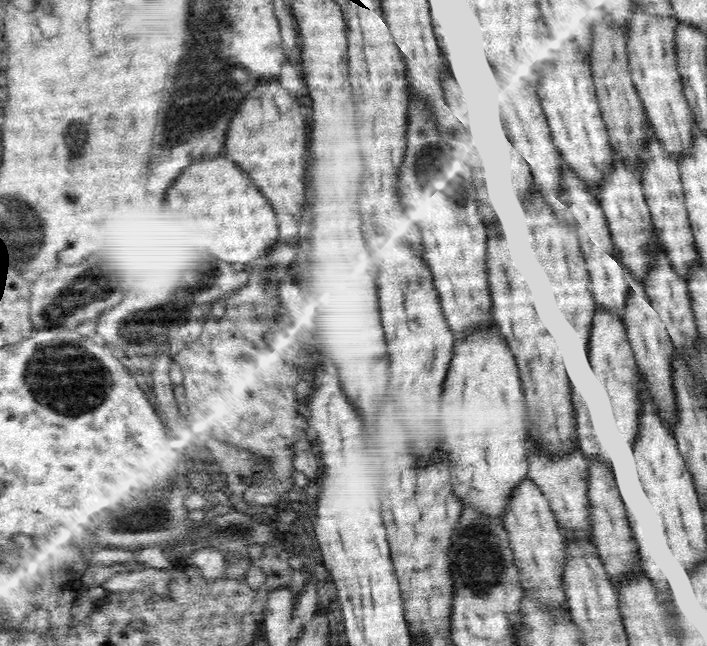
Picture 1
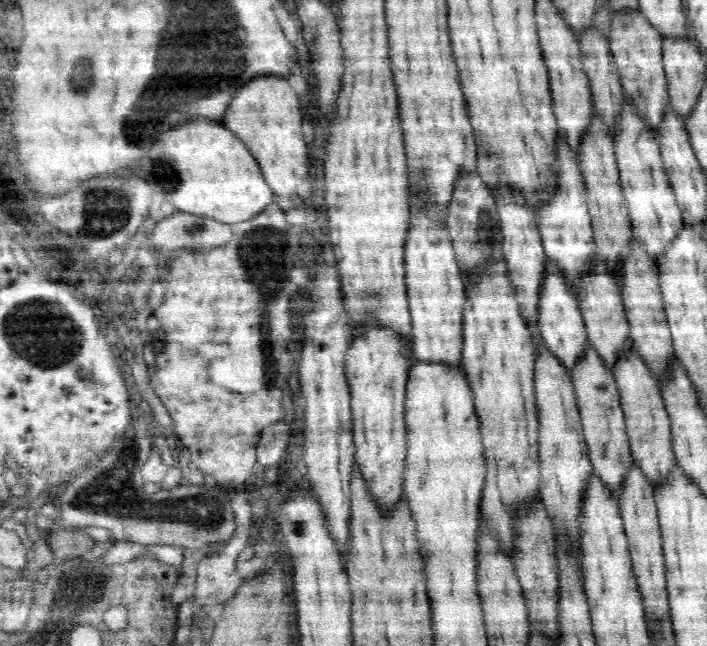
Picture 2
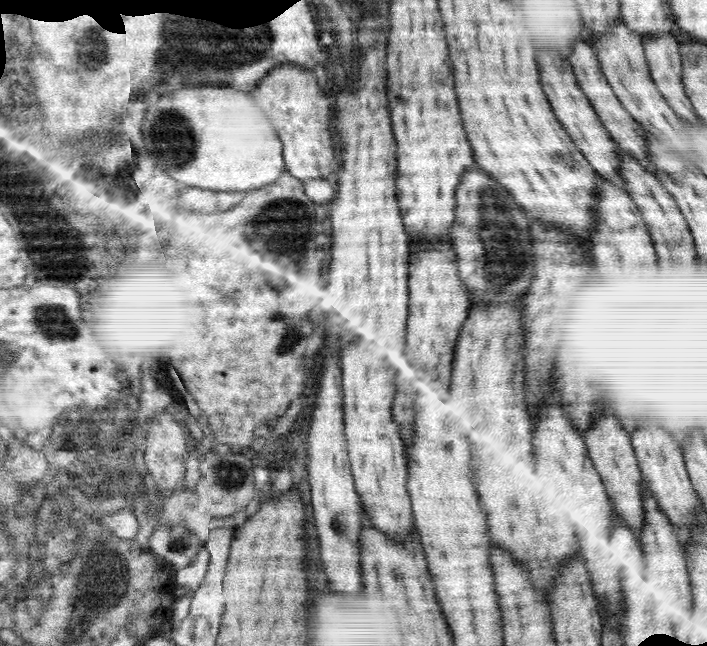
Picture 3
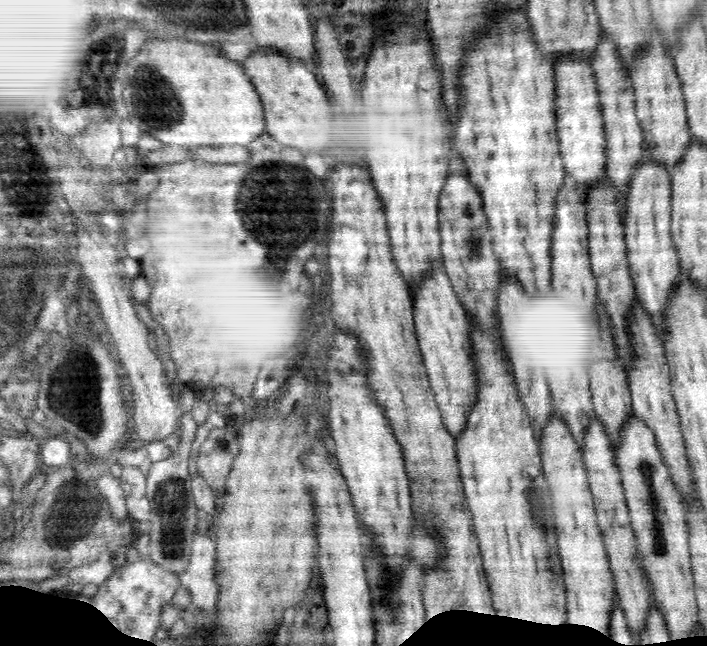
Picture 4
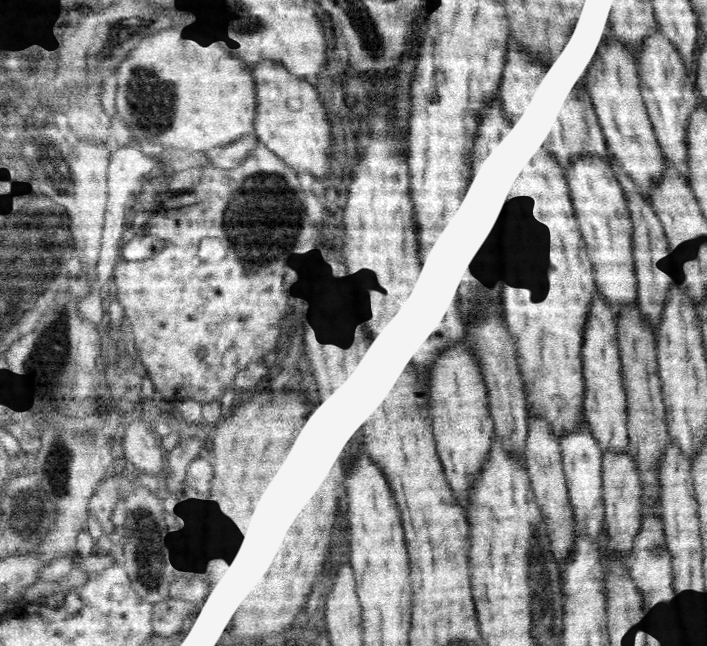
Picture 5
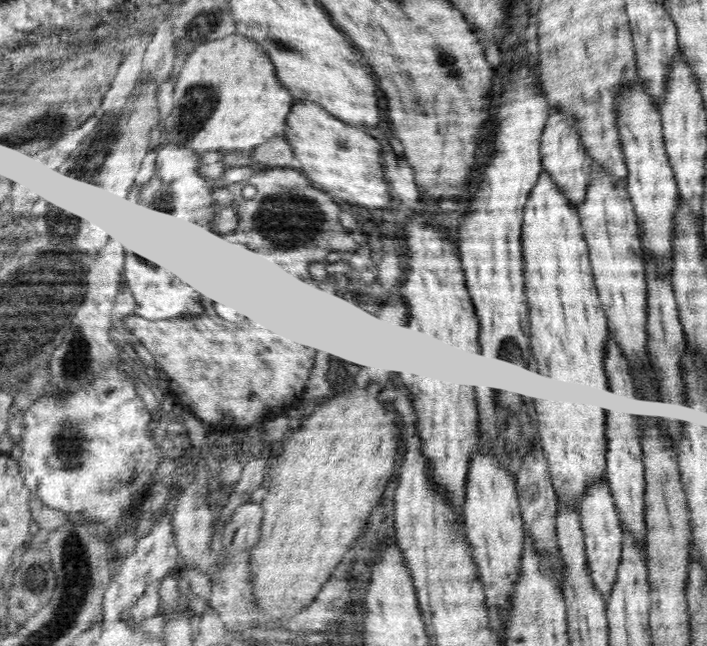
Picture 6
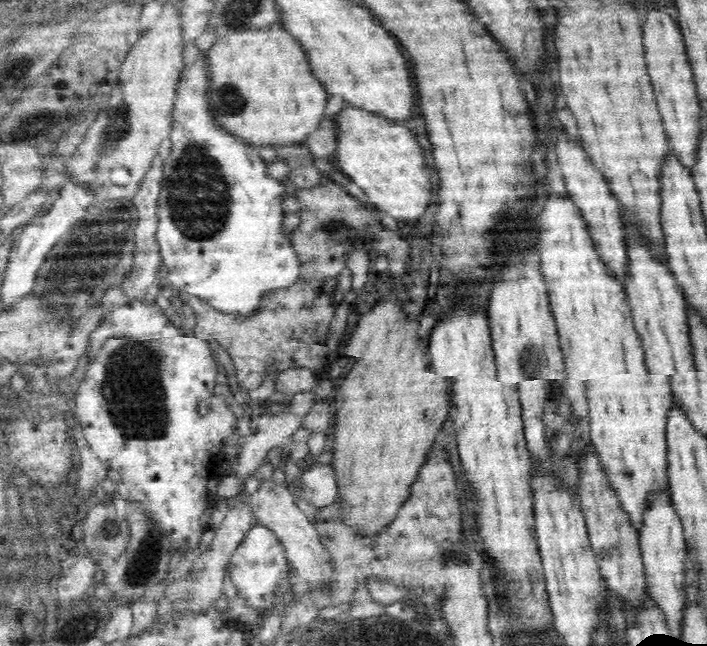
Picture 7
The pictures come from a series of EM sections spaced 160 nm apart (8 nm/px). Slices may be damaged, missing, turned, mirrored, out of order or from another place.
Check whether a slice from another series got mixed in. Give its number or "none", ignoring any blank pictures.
none

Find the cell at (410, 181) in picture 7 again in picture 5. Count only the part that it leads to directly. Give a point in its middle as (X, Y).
(289, 117)

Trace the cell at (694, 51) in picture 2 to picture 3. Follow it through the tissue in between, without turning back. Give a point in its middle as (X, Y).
(663, 57)

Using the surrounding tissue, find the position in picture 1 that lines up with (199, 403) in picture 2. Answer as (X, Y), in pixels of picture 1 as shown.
(239, 426)

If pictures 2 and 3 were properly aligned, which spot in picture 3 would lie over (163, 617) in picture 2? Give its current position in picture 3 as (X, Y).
(174, 611)

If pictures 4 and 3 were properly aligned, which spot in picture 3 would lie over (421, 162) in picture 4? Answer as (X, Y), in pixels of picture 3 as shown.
(441, 189)

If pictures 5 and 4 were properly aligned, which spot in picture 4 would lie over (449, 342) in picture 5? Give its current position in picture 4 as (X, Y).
(442, 302)

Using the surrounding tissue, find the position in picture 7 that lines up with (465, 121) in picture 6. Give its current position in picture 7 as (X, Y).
(476, 91)

